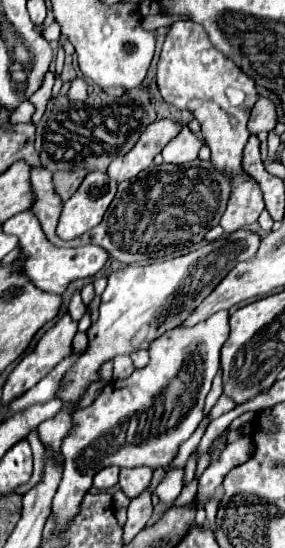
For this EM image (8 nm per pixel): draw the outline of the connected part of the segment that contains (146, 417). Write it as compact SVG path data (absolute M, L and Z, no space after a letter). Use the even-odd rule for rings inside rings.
M220 311L194 327L176 327L156 337L148 347L150 361L146 367L134 369L134 373L128 379L108 383L90 407L76 409L76 413L72 413L72 429L62 439L60 445L60 453L64 455L64 475L52 503L54 507L52 511L56 513L60 523L76 515L76 507L80 505L84 493L92 487L92 477L100 469L108 465L116 465L116 467L146 465L150 469L156 469L156 467L166 467L174 459L178 447L196 431L196 427L204 419L202 415L204 397L208 395L212 379L220 369L220 349L230 333L228 319L230 313ZM132 417L136 417L136 431L118 431L118 427L128 425Z

